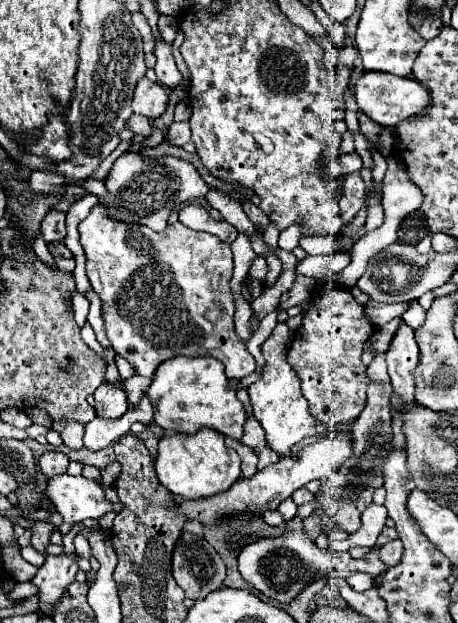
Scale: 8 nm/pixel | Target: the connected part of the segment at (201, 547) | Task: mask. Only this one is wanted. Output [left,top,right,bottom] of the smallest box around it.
[172,529,226,601]

